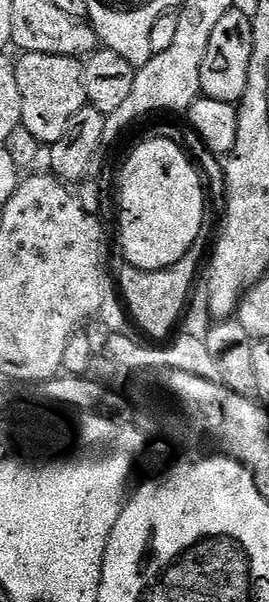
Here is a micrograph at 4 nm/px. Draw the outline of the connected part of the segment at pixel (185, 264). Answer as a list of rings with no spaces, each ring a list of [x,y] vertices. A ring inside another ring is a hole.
[[[197,242],[194,246],[190,246],[188,253],[182,258],[178,258],[178,262],[174,262],[174,266],[170,266],[169,268],[163,268],[162,270],[138,270],[131,266],[124,266],[124,269],[121,270],[120,282],[118,280],[118,292],[122,297],[123,303],[126,305],[127,315],[131,317],[132,320],[133,318],[136,319],[137,326],[140,327],[146,335],[153,336],[153,338],[156,339],[153,341],[167,341],[169,337],[177,331],[177,329],[175,330],[176,323],[179,322],[180,315],[183,314],[184,307],[188,304],[188,295],[192,292],[192,283],[196,280],[196,271],[198,271],[199,268],[201,271],[202,268],[200,255],[202,255],[203,252],[203,243]]]

